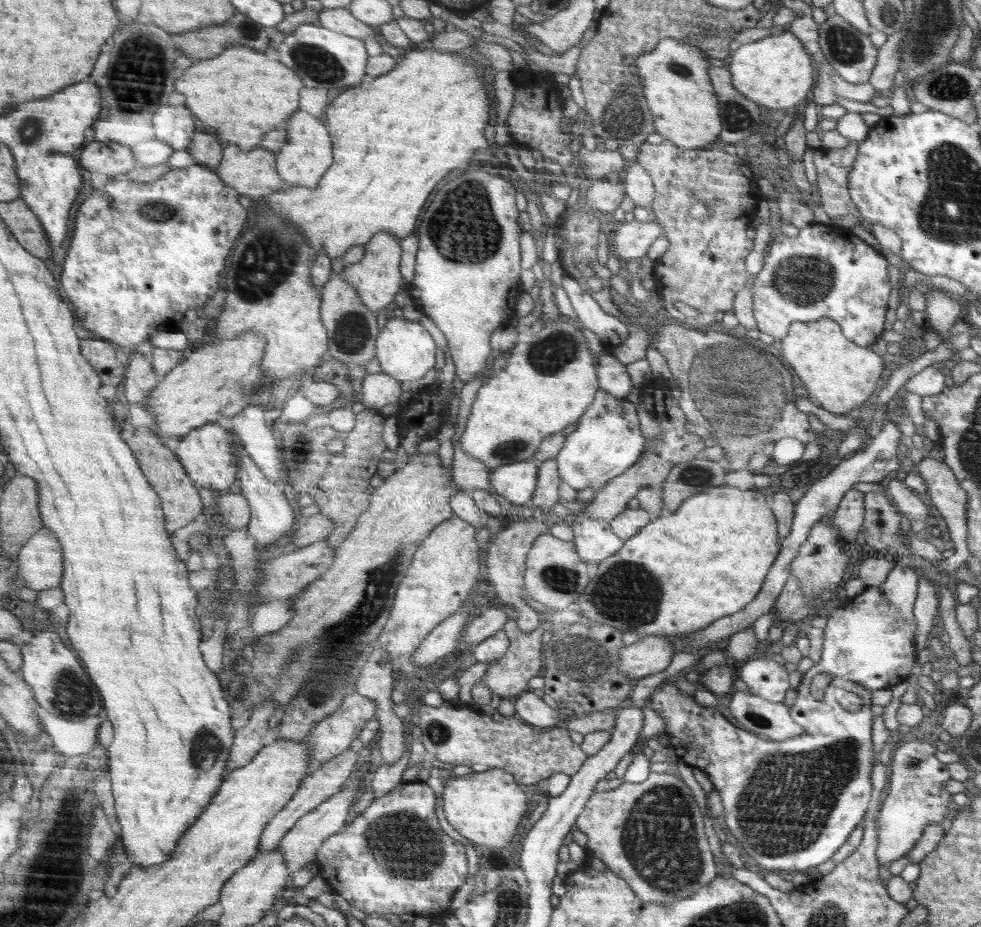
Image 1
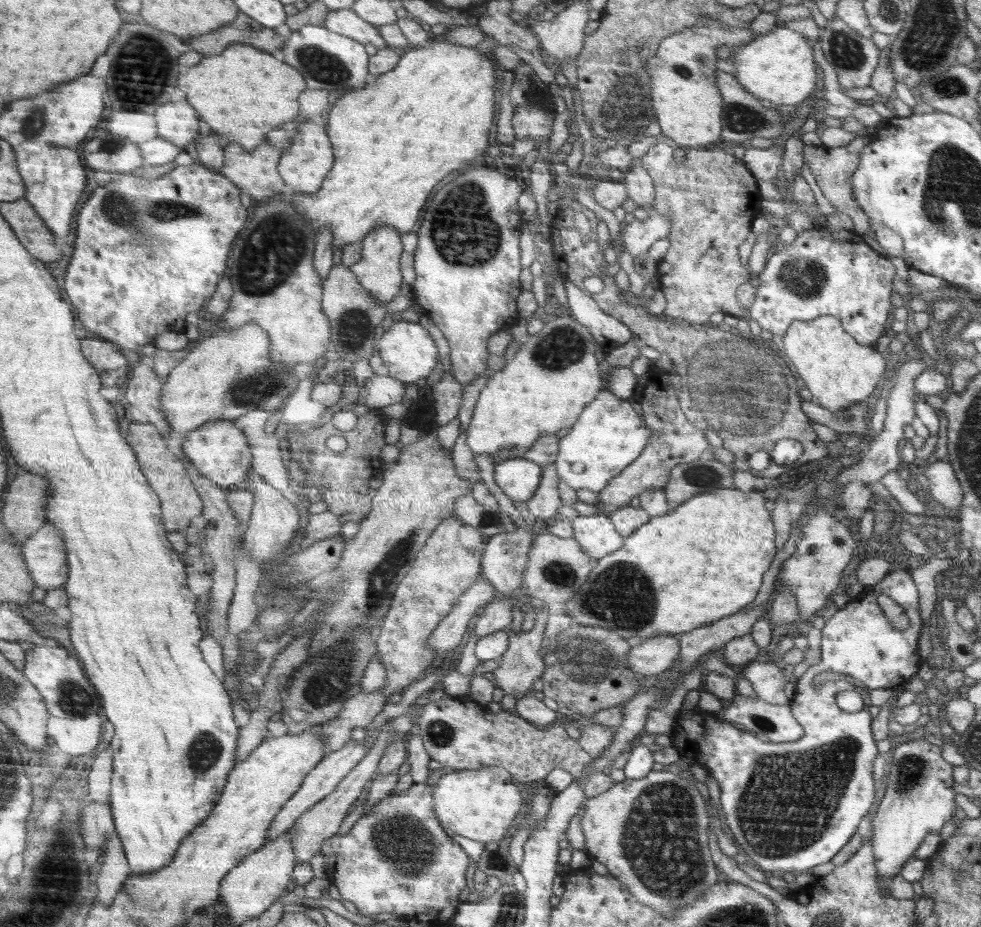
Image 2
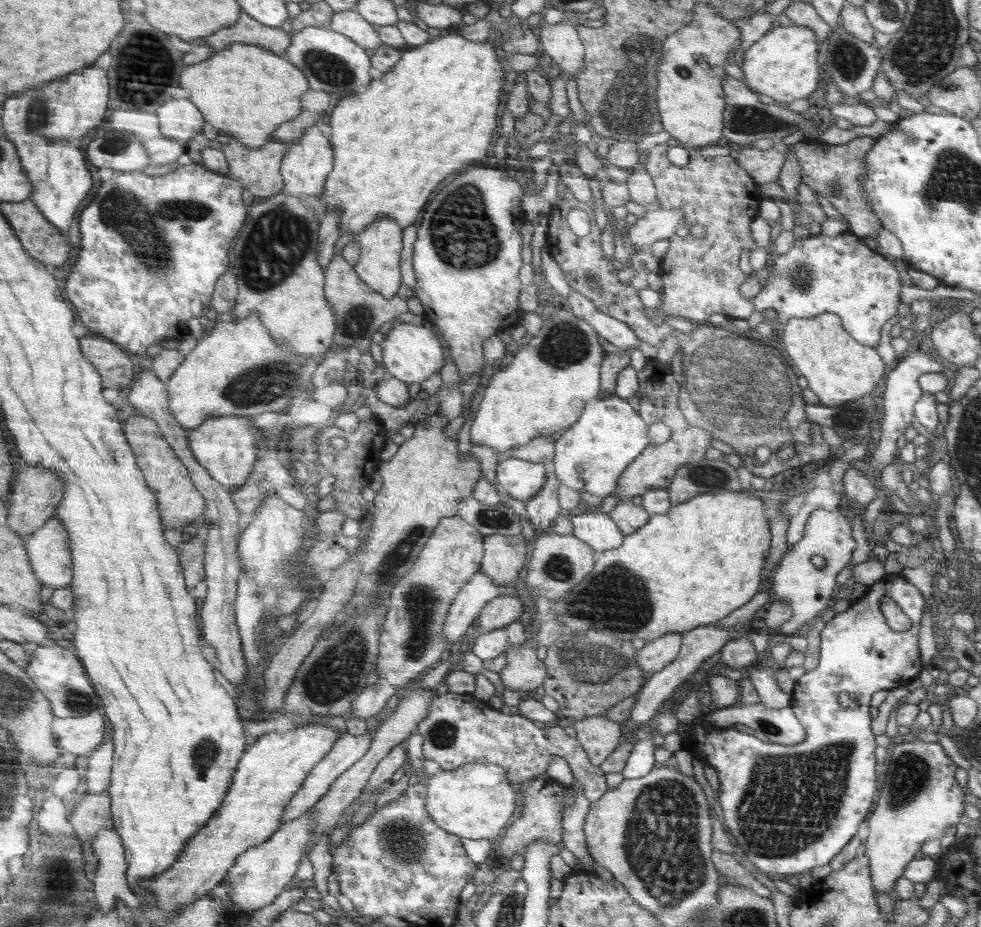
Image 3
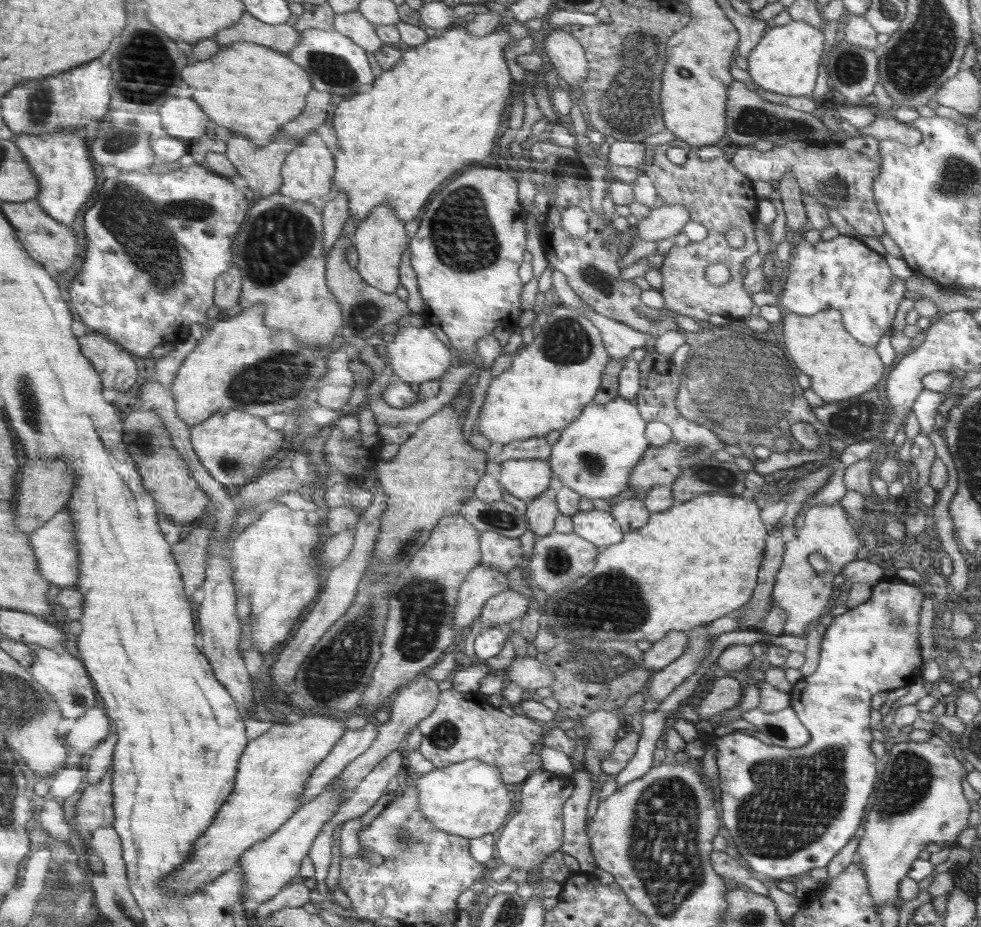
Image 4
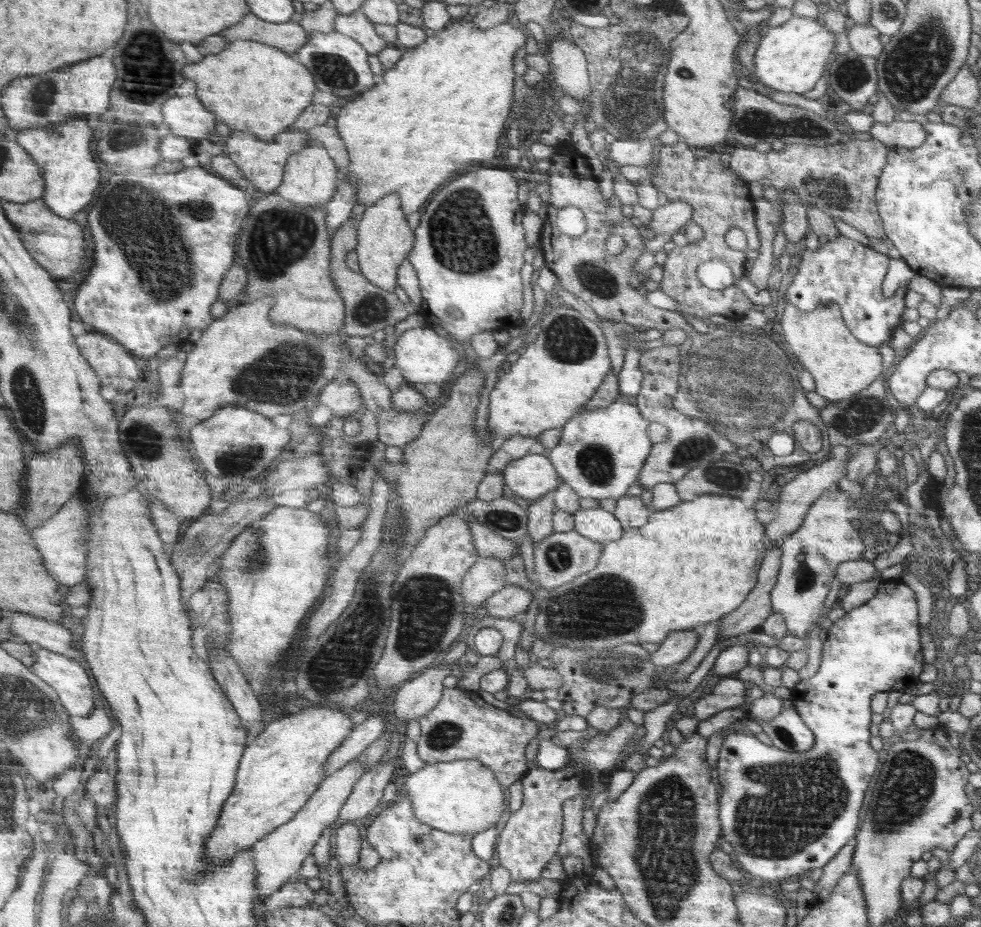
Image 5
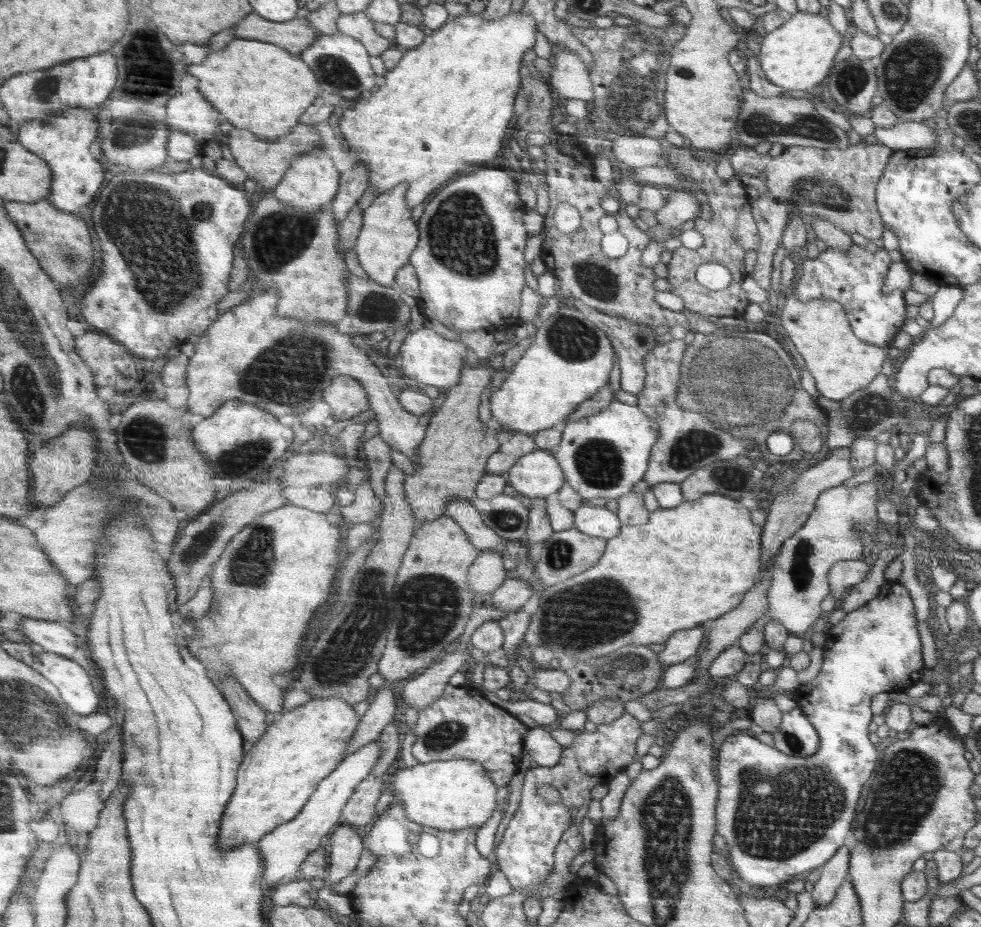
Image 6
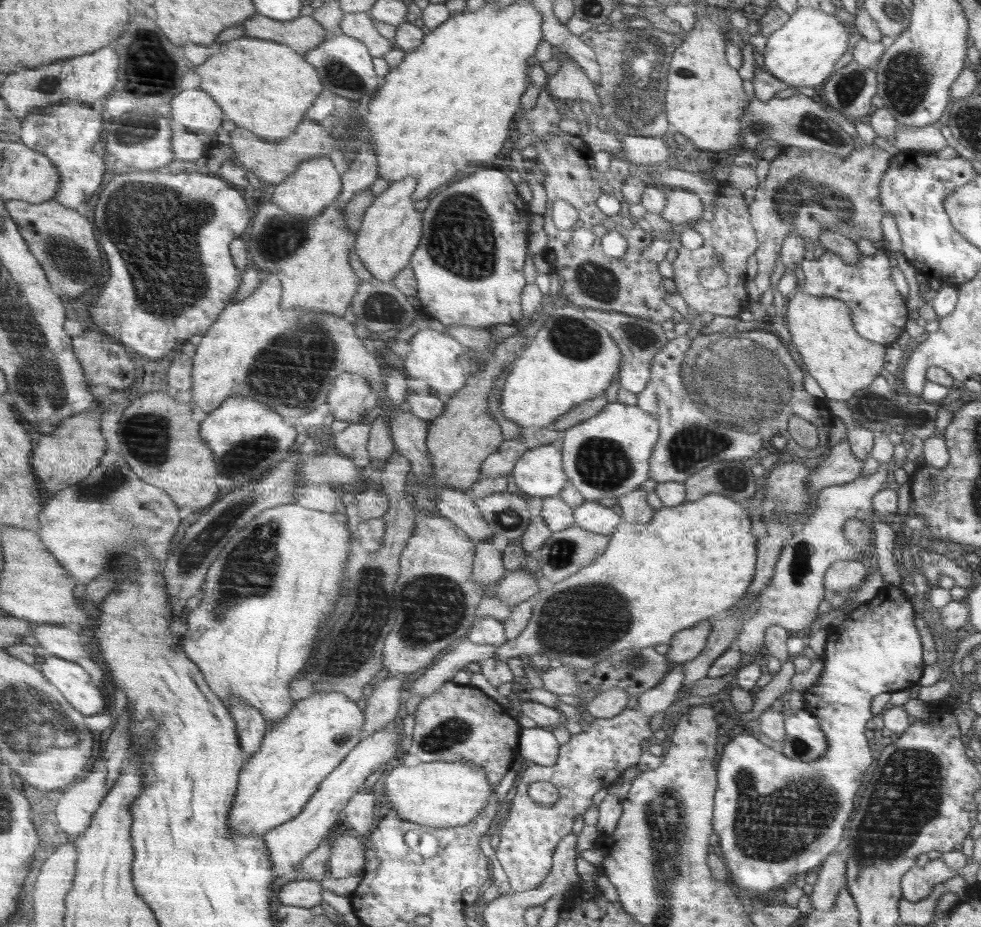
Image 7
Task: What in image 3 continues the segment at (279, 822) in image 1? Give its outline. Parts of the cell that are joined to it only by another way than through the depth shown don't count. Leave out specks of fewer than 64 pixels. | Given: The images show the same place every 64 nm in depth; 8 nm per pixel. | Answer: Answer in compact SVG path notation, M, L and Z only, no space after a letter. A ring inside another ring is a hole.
M348 732L341 734L340 738L336 740L334 747L312 768L312 771L303 780L300 790L295 792L292 800L288 802L288 806L285 807L282 813L280 828L282 824L298 818L301 814L309 810L309 808L314 807L330 790L336 779L369 751L372 740L373 738L370 736L370 733L365 733L363 736L351 736Z

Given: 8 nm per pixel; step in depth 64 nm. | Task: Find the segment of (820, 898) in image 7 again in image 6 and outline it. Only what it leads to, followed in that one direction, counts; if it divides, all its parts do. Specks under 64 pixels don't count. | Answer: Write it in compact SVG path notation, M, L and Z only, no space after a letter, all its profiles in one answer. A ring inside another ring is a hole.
M851 845L839 848L829 862L820 868L820 878L812 888L812 898L816 907L826 906L848 878Z

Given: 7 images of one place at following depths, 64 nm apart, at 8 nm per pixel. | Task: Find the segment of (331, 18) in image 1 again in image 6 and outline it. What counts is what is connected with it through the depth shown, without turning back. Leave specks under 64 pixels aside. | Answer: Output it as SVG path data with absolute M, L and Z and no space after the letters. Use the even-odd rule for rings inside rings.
M364 11L341 14L336 24L340 33L353 36L356 40L361 41L370 52L370 56L378 57L393 45L390 39L376 32L373 20L368 18Z

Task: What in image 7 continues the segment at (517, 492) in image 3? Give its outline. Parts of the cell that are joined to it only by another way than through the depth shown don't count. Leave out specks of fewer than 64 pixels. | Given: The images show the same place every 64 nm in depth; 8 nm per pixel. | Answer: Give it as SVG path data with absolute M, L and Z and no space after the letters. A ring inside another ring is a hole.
M560 442L528 449L514 465L510 474L516 486L530 497L553 497L569 482L564 471Z

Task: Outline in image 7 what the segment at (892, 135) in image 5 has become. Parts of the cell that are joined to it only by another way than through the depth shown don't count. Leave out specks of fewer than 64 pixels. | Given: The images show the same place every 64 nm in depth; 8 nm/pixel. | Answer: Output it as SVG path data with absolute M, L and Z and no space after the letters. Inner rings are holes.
M933 125L928 127L900 126L893 139L889 140L889 144L900 151L914 149L939 152L948 147L940 129L936 129Z

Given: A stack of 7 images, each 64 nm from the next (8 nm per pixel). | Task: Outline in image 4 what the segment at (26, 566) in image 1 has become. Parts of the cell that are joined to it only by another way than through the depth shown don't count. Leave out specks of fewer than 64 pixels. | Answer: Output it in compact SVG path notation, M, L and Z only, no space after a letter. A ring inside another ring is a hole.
M71 510L60 511L46 526L31 535L46 580L61 588L72 587L81 578L81 546L78 545L77 520Z

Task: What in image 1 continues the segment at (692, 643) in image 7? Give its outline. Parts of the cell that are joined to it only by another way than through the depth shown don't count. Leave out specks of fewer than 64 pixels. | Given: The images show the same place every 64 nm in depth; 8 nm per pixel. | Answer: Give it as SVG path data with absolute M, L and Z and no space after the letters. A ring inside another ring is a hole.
M666 636L642 637L620 652L620 671L630 679L641 679L662 672L674 656L674 645Z

